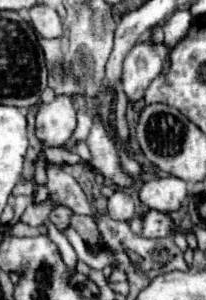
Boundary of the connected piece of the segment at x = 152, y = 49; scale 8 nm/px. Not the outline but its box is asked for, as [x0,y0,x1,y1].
[122,40,170,102]

